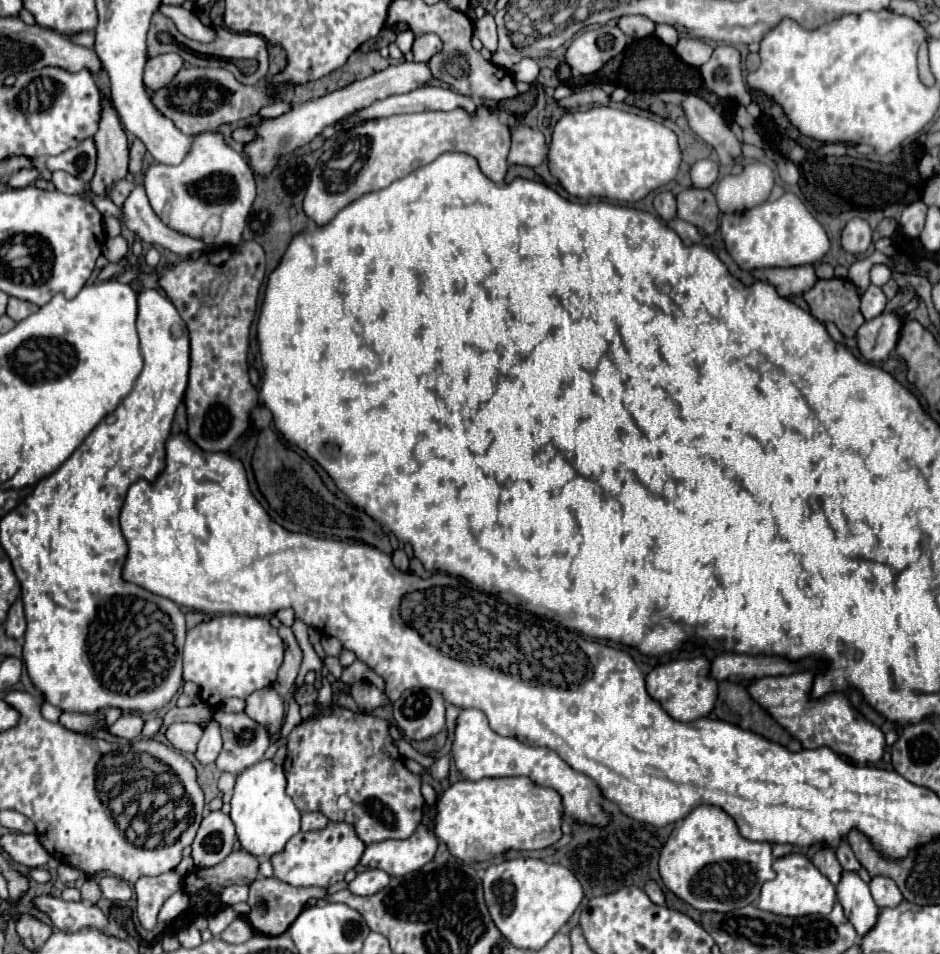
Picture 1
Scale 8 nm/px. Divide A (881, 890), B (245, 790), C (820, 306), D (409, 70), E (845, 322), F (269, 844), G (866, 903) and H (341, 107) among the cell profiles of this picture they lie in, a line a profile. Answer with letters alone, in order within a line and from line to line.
A
B F
C E
D H
G

